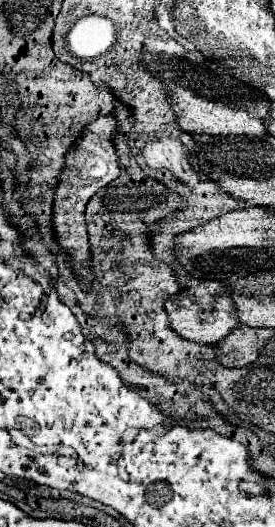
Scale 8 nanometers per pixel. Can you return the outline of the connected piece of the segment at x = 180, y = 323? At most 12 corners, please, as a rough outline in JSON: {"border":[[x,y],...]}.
{"border":[[205,280],[165,302],[179,336],[219,342],[239,324],[231,288]]}

